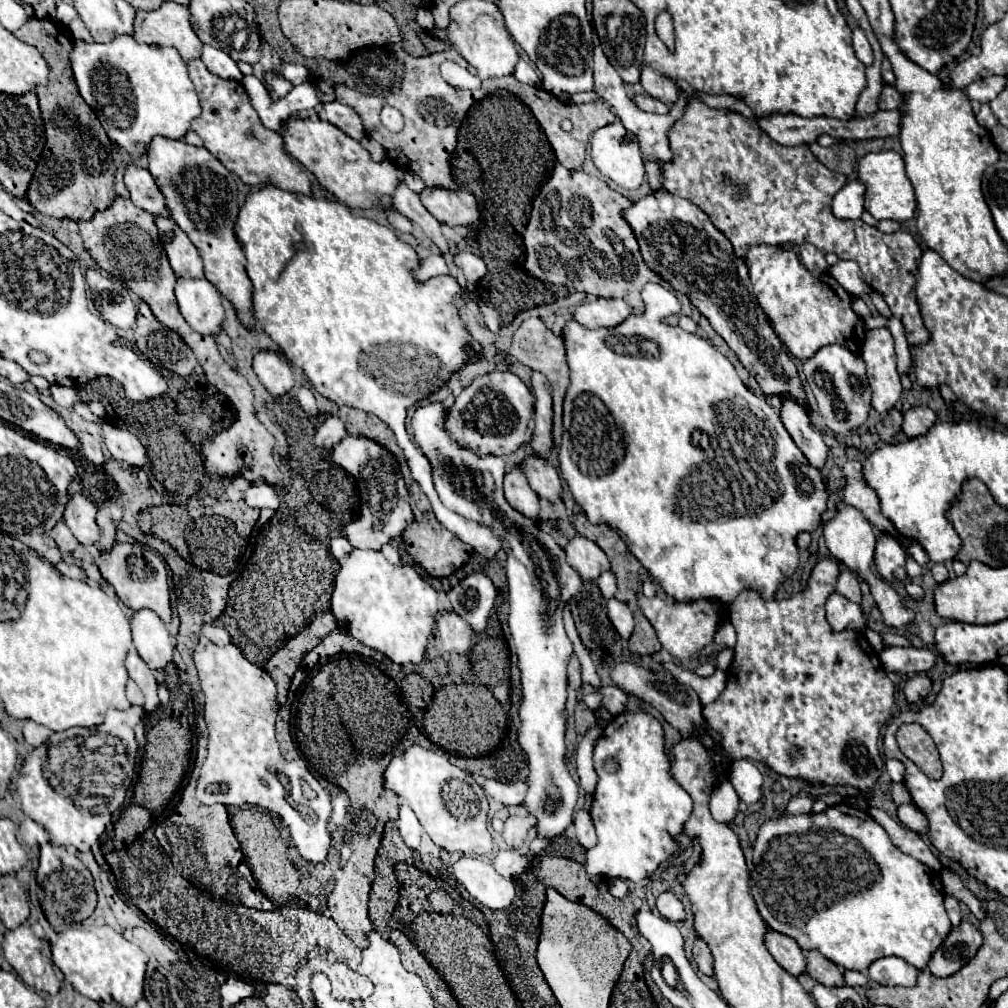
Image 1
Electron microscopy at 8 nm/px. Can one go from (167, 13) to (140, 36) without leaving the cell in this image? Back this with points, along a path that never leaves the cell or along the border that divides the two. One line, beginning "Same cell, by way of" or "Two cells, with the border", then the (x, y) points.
Same cell, by way of (150, 20)

